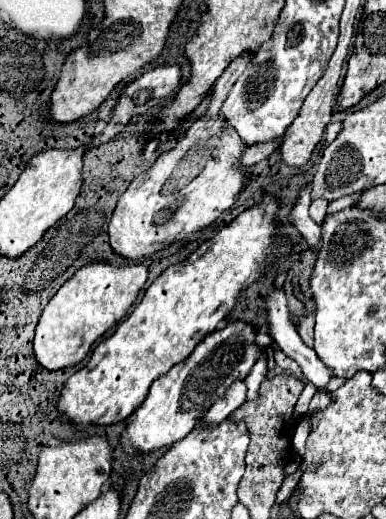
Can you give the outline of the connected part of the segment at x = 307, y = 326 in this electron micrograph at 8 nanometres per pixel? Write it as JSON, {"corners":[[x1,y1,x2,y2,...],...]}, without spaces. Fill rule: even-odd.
{"corners":[[307,314,307,316,303,316,301,320,299,320,299,326,297,326,297,332,299,332,299,336,303,338,303,342,307,344,307,346,313,346,313,316,311,314]]}

